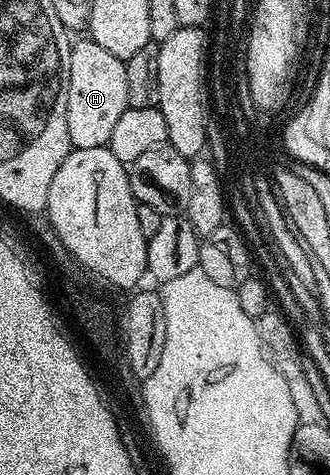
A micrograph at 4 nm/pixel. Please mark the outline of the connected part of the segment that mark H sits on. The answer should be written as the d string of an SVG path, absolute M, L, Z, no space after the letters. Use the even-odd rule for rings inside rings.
M89 38L75 39L70 45L68 62L68 138L74 148L105 148L120 114L128 107L126 61L108 54Z

